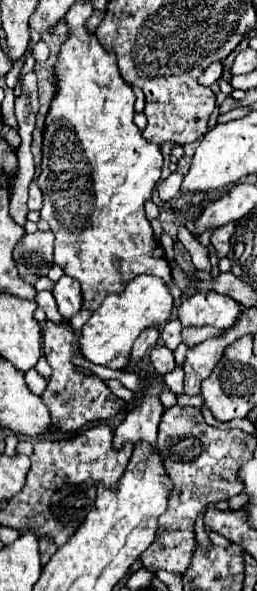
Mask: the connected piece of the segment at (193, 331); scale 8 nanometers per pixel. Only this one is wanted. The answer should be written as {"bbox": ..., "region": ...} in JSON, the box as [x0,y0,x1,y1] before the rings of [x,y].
{"bbox":[181,326,225,346],"region":[[[187,326],[187,328],[181,330],[181,338],[183,338],[183,344],[195,346],[195,344],[201,344],[203,340],[217,338],[217,336],[221,336],[223,332],[225,332],[225,330],[211,328],[211,326]]]}

